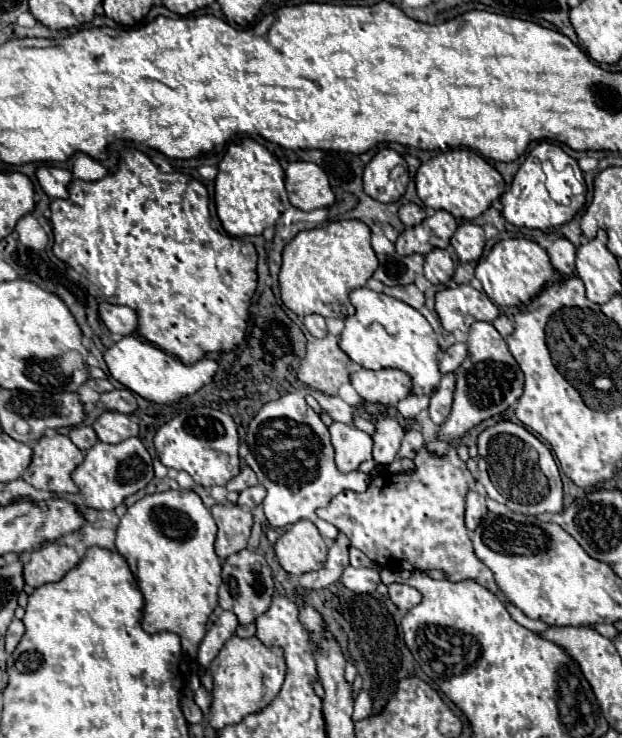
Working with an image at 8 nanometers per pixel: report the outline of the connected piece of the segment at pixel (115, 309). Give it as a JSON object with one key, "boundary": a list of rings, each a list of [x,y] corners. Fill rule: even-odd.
{"boundary":[[[101,302],[99,316],[111,332],[121,334],[121,336],[133,334],[137,328],[137,314],[127,306],[115,306],[109,302]]]}

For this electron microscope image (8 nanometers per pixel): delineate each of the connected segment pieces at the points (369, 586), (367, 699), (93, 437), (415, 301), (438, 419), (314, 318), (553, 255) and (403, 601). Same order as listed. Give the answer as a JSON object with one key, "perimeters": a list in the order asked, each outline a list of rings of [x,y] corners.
{"perimeters":[[[[347,566],[341,574],[341,582],[345,588],[353,590],[355,594],[371,594],[381,584],[381,578],[379,572],[373,568]]],[[[361,690],[355,698],[355,710],[353,710],[353,720],[363,720],[371,714],[371,708],[373,708],[373,694],[367,692],[367,690]]],[[[75,426],[75,428],[71,428],[69,438],[81,452],[87,452],[97,442],[97,434],[95,434],[95,430],[91,426]]],[[[407,284],[407,286],[385,286],[385,290],[383,290],[387,296],[393,296],[393,298],[397,298],[397,300],[401,300],[401,302],[405,302],[405,304],[409,304],[409,306],[413,306],[415,310],[421,310],[421,306],[425,304],[425,296],[423,296],[423,292],[415,286],[415,284]]],[[[445,374],[441,378],[437,392],[431,396],[429,402],[429,416],[435,424],[443,424],[447,420],[453,404],[453,392],[455,392],[455,374]]],[[[311,314],[311,316],[307,316],[307,318],[303,320],[303,324],[305,324],[305,328],[309,330],[309,334],[315,336],[315,338],[323,338],[323,336],[327,334],[327,326],[325,326],[325,318],[323,318],[323,316]]],[[[557,238],[549,248],[547,254],[551,258],[551,264],[561,274],[575,274],[575,246],[567,238]]],[[[391,584],[391,586],[389,586],[389,598],[391,598],[391,602],[393,602],[399,610],[403,610],[403,612],[411,610],[413,606],[417,606],[417,604],[421,602],[419,590],[415,590],[415,588],[409,586],[409,584]]]]}

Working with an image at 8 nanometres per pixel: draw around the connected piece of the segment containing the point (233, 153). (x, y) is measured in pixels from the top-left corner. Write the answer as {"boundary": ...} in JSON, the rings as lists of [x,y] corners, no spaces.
{"boundary":[[[249,136],[231,142],[219,162],[219,174],[215,178],[215,206],[223,228],[231,236],[255,236],[263,234],[265,228],[275,226],[281,212],[289,206],[283,186],[283,168],[277,158]]]}

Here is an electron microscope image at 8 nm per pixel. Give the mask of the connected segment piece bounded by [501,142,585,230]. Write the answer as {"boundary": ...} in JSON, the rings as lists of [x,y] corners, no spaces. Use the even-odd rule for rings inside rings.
{"boundary":[[[539,142],[529,154],[527,154],[527,160],[521,164],[521,168],[517,170],[513,182],[511,182],[511,188],[507,192],[501,194],[501,204],[503,204],[503,216],[507,222],[515,224],[515,226],[525,226],[525,228],[539,228],[539,230],[545,230],[545,228],[553,228],[553,226],[561,226],[565,222],[569,222],[577,210],[583,206],[585,198],[577,198],[573,204],[569,206],[563,206],[563,204],[557,204],[555,200],[549,198],[549,192],[545,188],[545,174],[541,170],[541,164],[545,160],[551,160],[551,164],[557,168],[557,170],[563,170],[565,166],[573,166],[573,170],[579,170],[577,166],[577,160],[573,160],[571,156],[567,156],[559,146],[555,144],[549,144],[549,142]]]}

